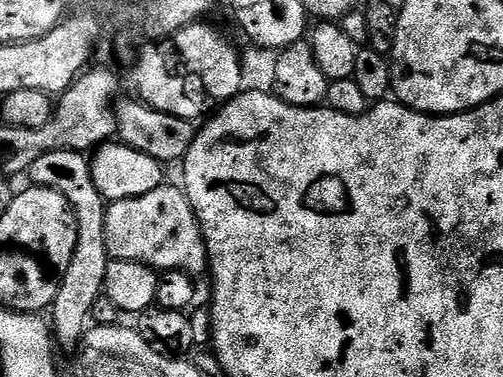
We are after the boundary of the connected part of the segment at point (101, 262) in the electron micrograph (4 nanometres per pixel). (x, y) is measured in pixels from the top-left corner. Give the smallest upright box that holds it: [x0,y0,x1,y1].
[29,151,109,353]

